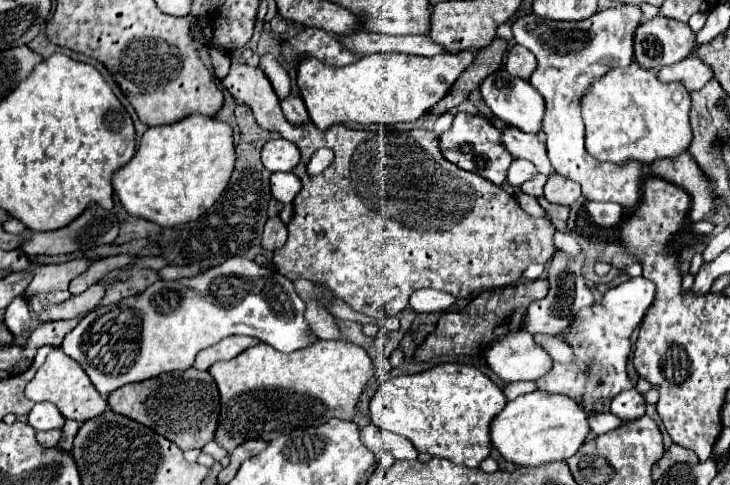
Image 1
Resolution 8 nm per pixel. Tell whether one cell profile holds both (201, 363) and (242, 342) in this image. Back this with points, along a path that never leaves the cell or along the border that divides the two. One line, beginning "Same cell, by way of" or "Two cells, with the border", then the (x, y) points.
Same cell, by way of (223, 351)

